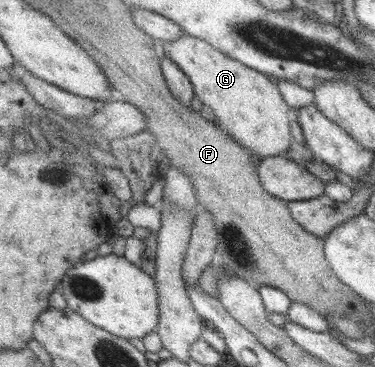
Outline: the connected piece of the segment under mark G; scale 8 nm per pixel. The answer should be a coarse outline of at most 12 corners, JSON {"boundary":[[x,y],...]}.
{"boundary":[[200,37],[164,42],[232,139],[293,143],[276,81]]}

